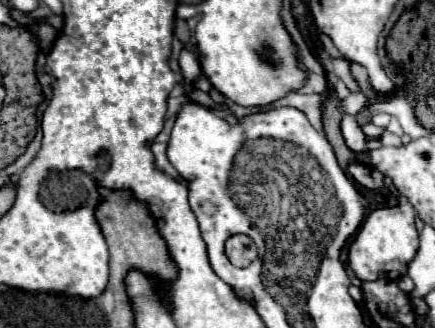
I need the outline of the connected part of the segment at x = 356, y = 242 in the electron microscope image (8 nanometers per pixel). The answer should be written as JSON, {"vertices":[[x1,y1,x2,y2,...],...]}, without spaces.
{"vertices":[[349,163,347,171,359,185,373,187,373,189,393,197,393,201,389,205,377,207,367,215,365,223,361,225,361,229,357,231,355,239,349,245,349,265,355,273,355,277,361,281,377,281,377,279,395,281,407,273,409,263,413,261,413,257,419,249,419,235,415,229,415,209,407,201,407,197,403,197,395,191,389,191,385,187,381,173,373,171,361,163]]}

